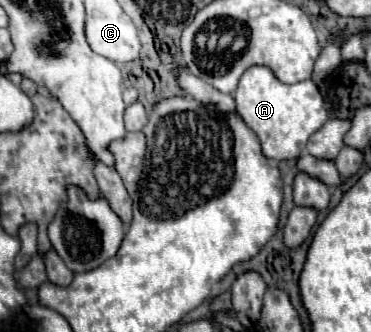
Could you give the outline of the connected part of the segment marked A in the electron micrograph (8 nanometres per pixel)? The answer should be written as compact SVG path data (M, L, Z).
M250 66L234 92L236 112L248 128L252 128L262 144L262 154L270 160L298 158L306 148L312 132L316 132L328 120L328 108L320 88L312 80L298 84L280 82L268 66Z

